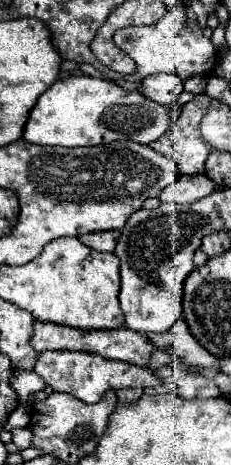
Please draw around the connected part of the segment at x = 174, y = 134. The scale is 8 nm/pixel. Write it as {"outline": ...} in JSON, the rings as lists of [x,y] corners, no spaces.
{"outline":[[[196,96],[188,104],[182,106],[182,114],[176,124],[166,132],[166,136],[150,142],[150,146],[174,160],[180,174],[200,174],[204,170],[204,162],[210,154],[210,148],[202,142],[198,134],[198,124],[208,110],[210,96]]]}

